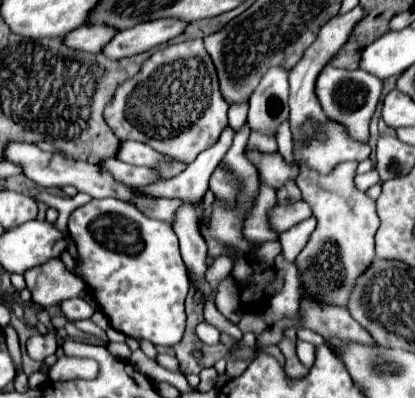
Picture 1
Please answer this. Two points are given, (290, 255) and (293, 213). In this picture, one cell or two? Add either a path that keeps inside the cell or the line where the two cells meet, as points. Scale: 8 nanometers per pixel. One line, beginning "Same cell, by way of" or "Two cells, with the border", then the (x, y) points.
Two cells, with the border (279, 235), (282, 232), (285, 232), (286, 230), (292, 228), (292, 226), (296, 226), (296, 224), (302, 223), (304, 220), (313, 217)

